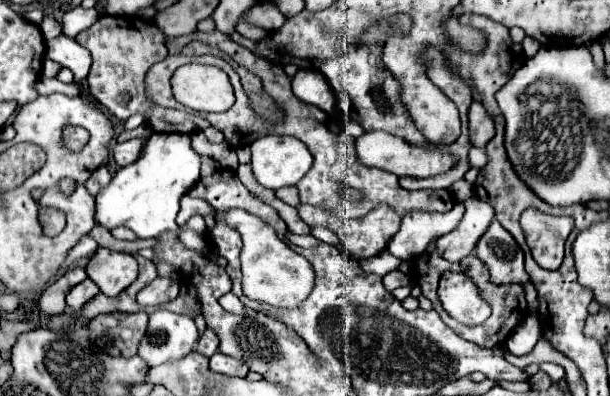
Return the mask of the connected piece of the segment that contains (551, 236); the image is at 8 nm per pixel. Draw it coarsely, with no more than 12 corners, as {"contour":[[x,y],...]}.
{"contour":[[529,208],[521,224],[533,258],[561,266],[573,218]]}

